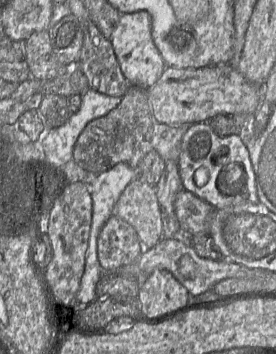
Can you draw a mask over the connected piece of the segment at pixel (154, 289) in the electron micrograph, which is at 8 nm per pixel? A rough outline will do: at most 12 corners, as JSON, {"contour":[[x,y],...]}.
{"contour":[[154,270],[140,287],[141,313],[176,316],[192,302],[167,270]]}

